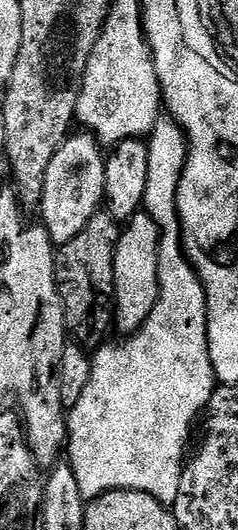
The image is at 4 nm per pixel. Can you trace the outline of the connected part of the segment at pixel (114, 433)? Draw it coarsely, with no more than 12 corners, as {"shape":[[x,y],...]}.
{"shape":[[185,134],[148,135],[158,302],[68,413],[83,498],[173,506],[216,388],[175,220]]}

